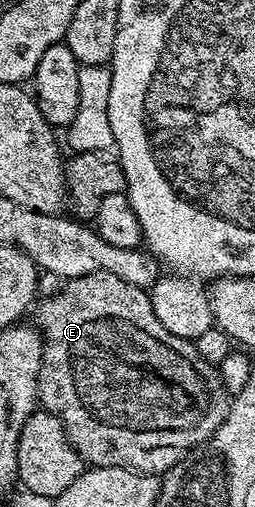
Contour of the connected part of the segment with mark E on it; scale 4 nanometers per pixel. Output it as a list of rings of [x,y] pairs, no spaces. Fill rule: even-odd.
[[[91,273],[85,277],[74,277],[61,285],[64,286],[53,297],[46,298],[44,302],[41,300],[34,309],[37,321],[35,324],[44,338],[44,365],[40,368],[39,404],[64,424],[69,443],[76,448],[80,458],[89,466],[122,467],[132,469],[136,473],[153,475],[167,473],[189,451],[209,441],[214,431],[218,431],[218,427],[226,419],[230,406],[230,394],[228,388],[224,386],[224,378],[213,365],[206,363],[206,359],[202,359],[202,355],[198,355],[195,340],[179,337],[166,331],[166,327],[162,327],[158,315],[154,315],[149,290],[134,287],[134,283],[126,283],[126,279],[118,279],[118,275],[109,273]]]

